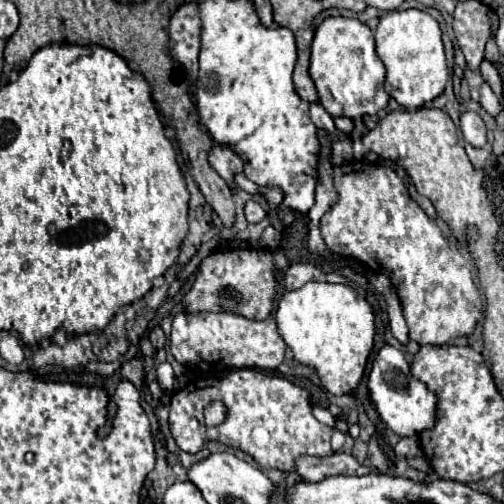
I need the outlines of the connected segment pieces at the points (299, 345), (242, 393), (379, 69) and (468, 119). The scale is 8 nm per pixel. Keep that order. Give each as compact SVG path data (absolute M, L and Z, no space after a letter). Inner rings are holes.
M309 282L299 290L285 292L279 300L279 308L275 312L277 332L283 342L291 348L293 358L305 366L311 366L319 372L319 380L323 388L331 394L349 394L361 382L365 372L367 358L373 350L373 336L375 336L375 322L373 310L363 296L357 296L355 290L347 284L325 284L325 282Z
M251 368L233 370L222 378L207 376L202 372L203 379L194 380L192 390L187 385L171 400L169 428L183 452L199 452L207 439L214 439L247 452L261 468L279 468L283 472L291 472L299 456L331 454L333 432L311 414L307 390L291 384L285 378L266 375L261 370ZM215 400L225 404L227 414L221 424L207 426L203 410Z
M327 18L319 24L311 44L309 74L317 86L319 102L333 116L361 118L365 114L377 114L389 102L385 92L385 66L375 52L373 32L367 24L355 18Z
M465 112L461 114L461 130L465 142L469 142L473 148L483 148L487 144L487 134L485 134L485 124L475 112Z

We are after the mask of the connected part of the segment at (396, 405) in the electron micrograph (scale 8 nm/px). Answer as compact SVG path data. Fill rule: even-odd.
M385 344L373 358L371 372L369 372L369 396L373 404L377 406L377 412L381 420L401 438L403 436L417 436L419 432L431 428L435 424L435 408L437 400L435 394L427 390L427 386L411 376L409 364L401 350L397 350L391 344Z

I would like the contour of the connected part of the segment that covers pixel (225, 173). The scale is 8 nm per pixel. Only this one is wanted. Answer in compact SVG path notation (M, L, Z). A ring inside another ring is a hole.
M215 144L209 152L209 164L219 172L219 176L229 184L229 186L235 186L235 172L241 172L243 166L241 166L241 158L233 152L233 150L227 150L219 144Z

